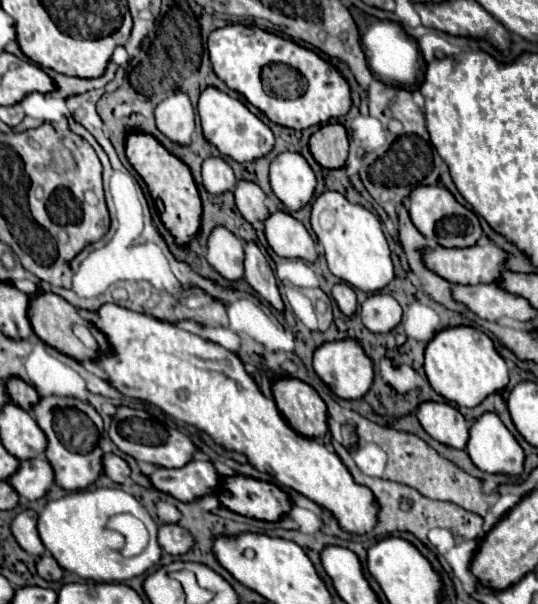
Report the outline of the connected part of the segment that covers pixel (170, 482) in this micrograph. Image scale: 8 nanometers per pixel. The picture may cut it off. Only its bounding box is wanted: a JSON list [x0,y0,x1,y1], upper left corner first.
[149,456,219,502]

